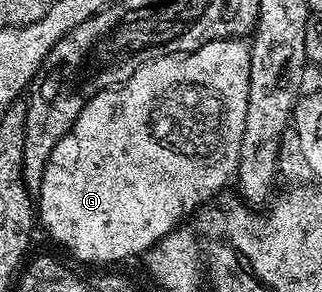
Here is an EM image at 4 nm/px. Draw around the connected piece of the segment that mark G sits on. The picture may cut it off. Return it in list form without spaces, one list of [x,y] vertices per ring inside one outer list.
[[[245,38],[236,39],[213,39],[204,44],[200,49],[195,51],[187,51],[185,55],[165,55],[159,59],[153,59],[150,63],[145,63],[140,69],[136,69],[136,73],[132,73],[132,77],[127,79],[125,83],[119,83],[118,86],[110,88],[108,91],[102,91],[96,97],[92,97],[84,105],[84,109],[80,113],[80,117],[76,117],[76,121],[72,125],[72,129],[63,137],[56,145],[56,149],[52,149],[52,153],[46,162],[44,168],[44,177],[40,181],[40,189],[36,192],[36,219],[42,225],[43,229],[59,243],[66,251],[71,251],[76,258],[82,263],[118,263],[121,259],[130,259],[133,255],[141,256],[150,250],[156,243],[162,242],[175,227],[183,222],[185,211],[193,212],[199,205],[205,204],[212,195],[216,194],[226,182],[235,178],[238,170],[238,158],[240,157],[240,145],[244,141],[244,121],[248,113],[248,89],[250,88],[250,44]]]

